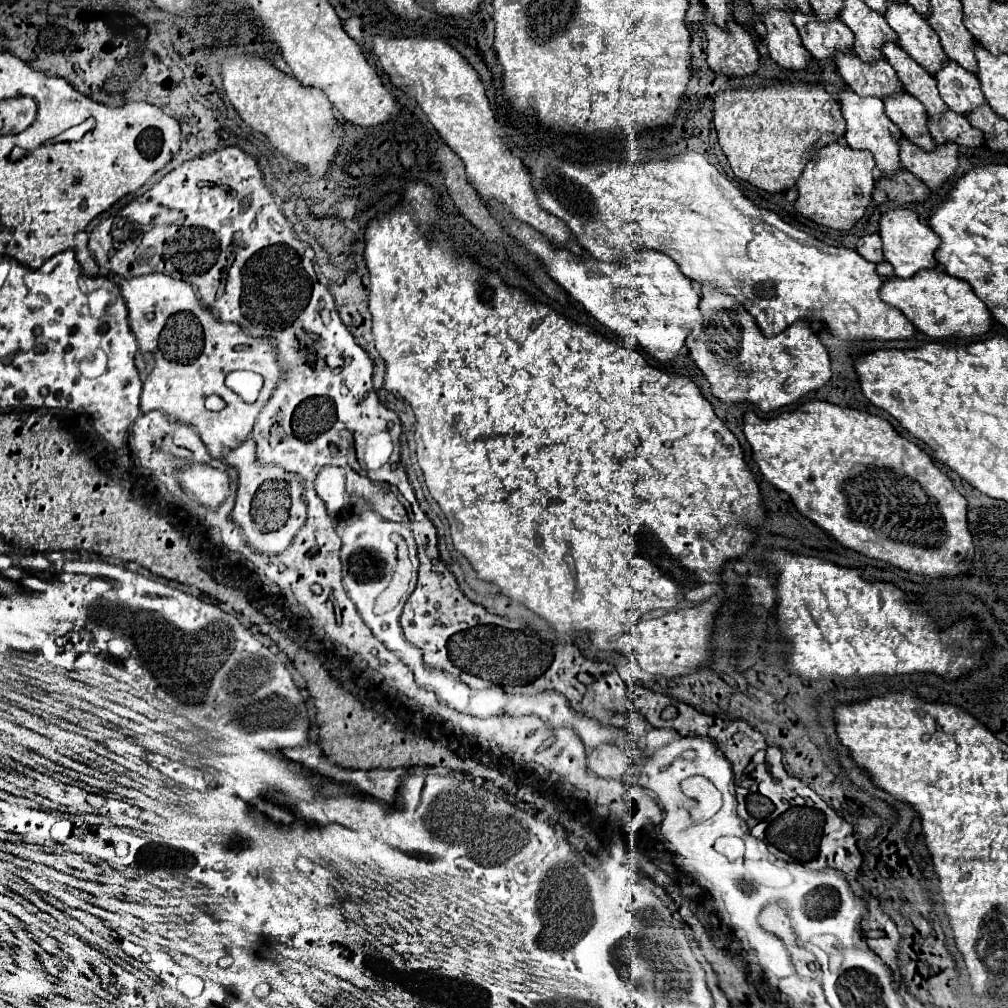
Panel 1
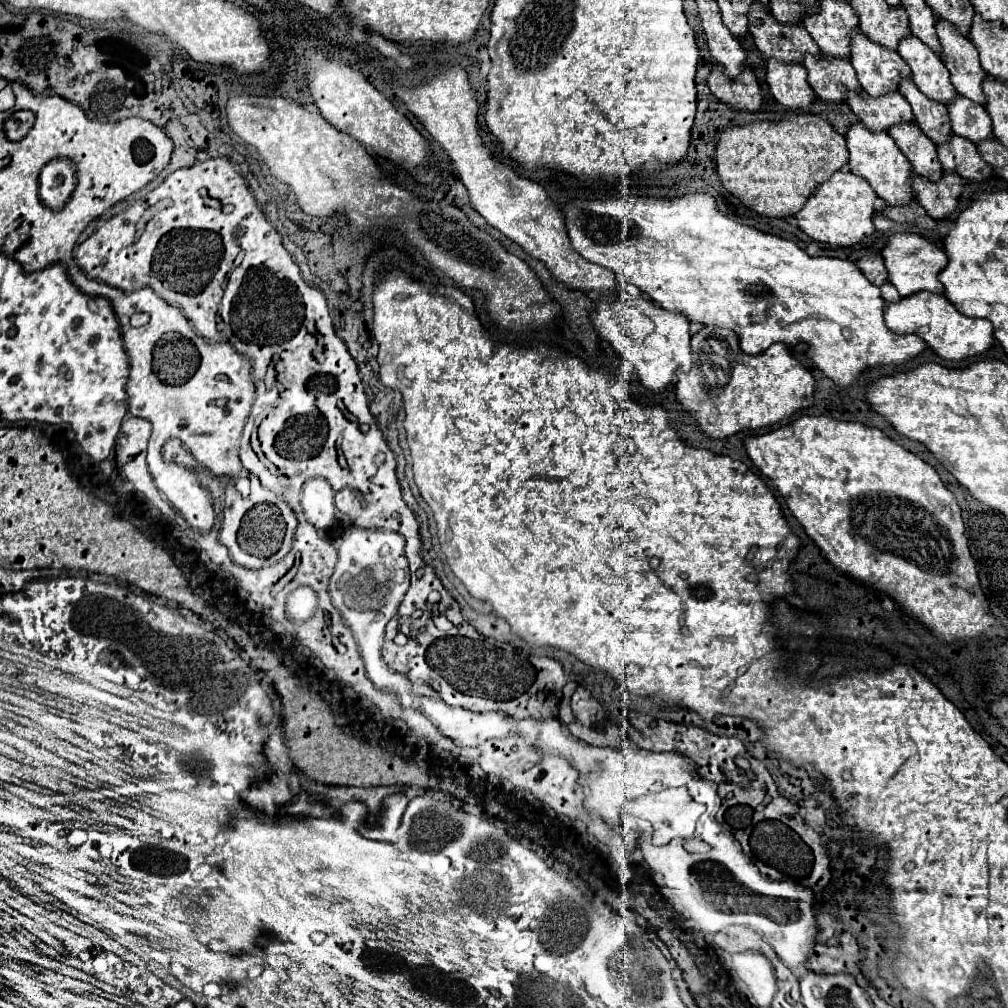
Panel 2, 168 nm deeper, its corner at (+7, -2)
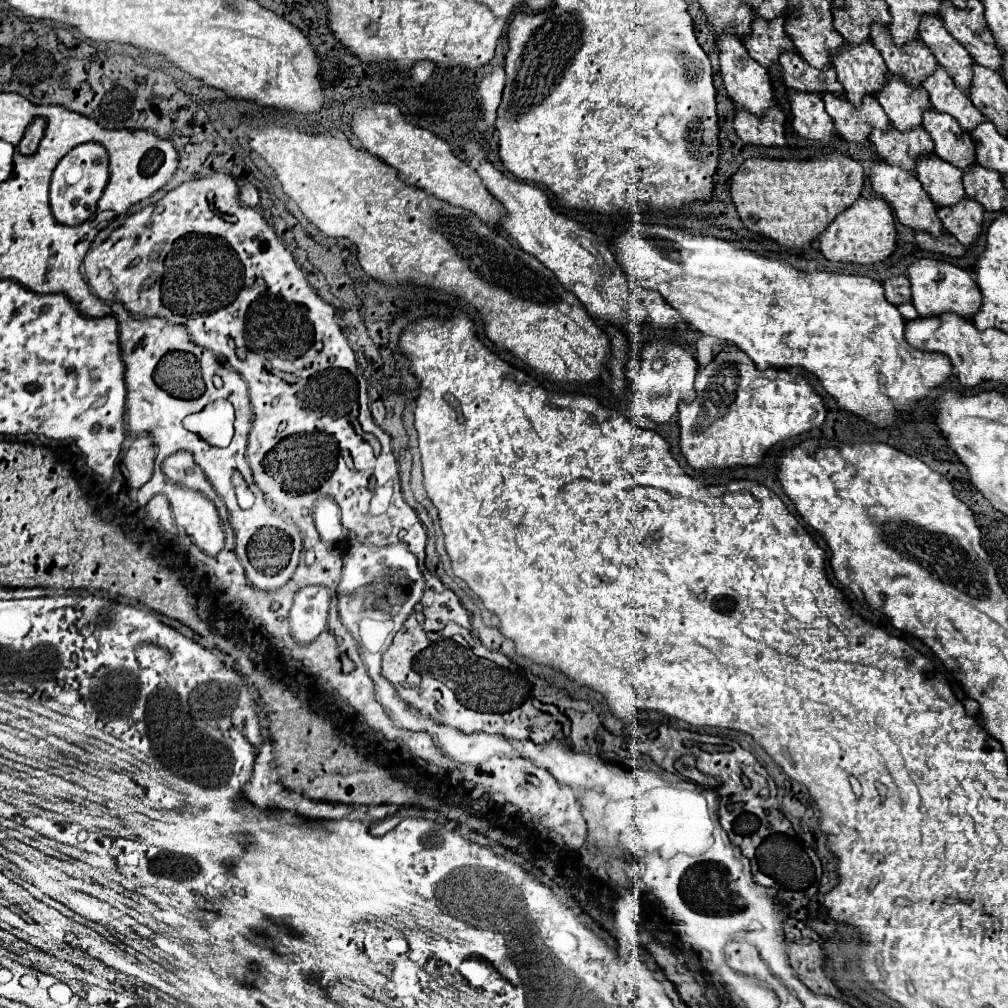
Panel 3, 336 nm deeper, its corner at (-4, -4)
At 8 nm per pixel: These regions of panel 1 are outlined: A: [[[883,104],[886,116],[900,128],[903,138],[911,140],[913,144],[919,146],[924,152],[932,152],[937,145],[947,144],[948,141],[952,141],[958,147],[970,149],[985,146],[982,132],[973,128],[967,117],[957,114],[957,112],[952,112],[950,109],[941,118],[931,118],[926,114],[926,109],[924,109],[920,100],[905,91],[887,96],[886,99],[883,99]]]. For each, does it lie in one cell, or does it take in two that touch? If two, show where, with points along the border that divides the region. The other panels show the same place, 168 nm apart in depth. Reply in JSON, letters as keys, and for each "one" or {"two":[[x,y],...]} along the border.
{"A":{"two":[[928,116],[926,120],[927,128],[936,145]]}}

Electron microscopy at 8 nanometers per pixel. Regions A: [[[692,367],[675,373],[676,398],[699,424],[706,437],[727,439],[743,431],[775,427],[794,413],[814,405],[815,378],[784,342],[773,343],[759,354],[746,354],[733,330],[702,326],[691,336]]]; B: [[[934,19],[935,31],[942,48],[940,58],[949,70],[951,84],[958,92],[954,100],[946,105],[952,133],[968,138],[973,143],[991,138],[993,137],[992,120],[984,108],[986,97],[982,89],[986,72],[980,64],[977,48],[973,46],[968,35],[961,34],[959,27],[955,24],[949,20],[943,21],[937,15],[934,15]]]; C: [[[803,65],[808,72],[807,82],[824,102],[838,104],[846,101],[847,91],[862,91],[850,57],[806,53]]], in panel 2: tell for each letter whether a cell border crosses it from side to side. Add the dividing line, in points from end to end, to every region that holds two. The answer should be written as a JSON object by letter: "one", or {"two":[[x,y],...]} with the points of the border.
{"A":"one","B":{"two":[[958,93],[971,99],[983,105]]},"C":"one"}

